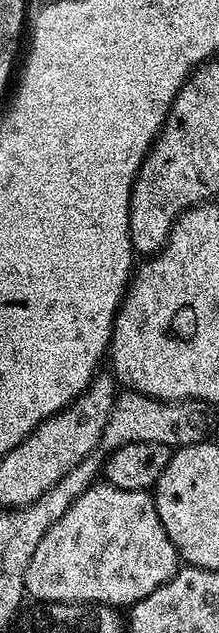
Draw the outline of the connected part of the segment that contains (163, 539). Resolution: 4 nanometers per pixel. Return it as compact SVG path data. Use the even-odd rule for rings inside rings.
M103 480L90 486L45 536L33 552L33 560L25 568L24 591L31 594L40 604L48 602L74 602L76 604L98 604L116 608L130 608L149 592L161 588L180 569L181 559L175 551L173 540L157 516L155 499L145 490L117 488Z

